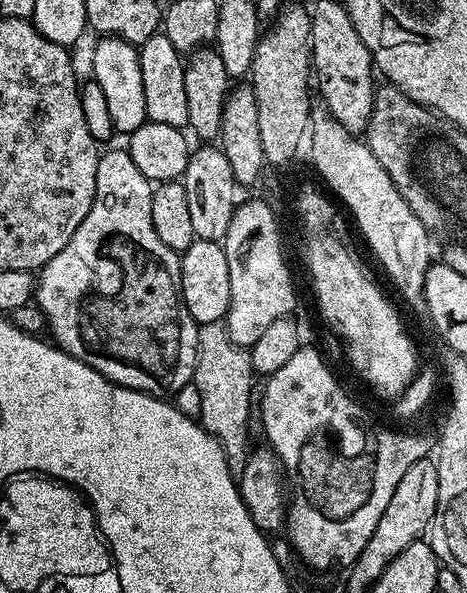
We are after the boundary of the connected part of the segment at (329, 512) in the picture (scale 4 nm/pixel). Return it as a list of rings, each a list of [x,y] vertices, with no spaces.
[[[307,344],[300,345],[295,355],[290,356],[281,368],[273,372],[266,379],[267,387],[263,390],[263,403],[257,406],[257,418],[263,421],[263,434],[267,437],[266,445],[274,450],[279,465],[285,475],[286,485],[289,487],[289,505],[287,507],[287,517],[285,519],[285,537],[291,544],[291,549],[295,551],[300,559],[304,558],[315,570],[335,570],[338,566],[350,568],[359,556],[362,549],[368,544],[373,536],[374,529],[377,528],[378,521],[381,520],[385,508],[389,507],[389,502],[393,497],[393,492],[397,490],[397,484],[401,483],[401,476],[405,475],[413,464],[422,458],[428,457],[433,450],[433,442],[423,434],[402,434],[399,430],[379,430],[376,434],[367,434],[367,426],[363,423],[363,410],[343,391],[343,386],[331,375],[331,370],[327,367],[327,362]]]

